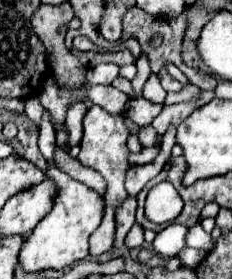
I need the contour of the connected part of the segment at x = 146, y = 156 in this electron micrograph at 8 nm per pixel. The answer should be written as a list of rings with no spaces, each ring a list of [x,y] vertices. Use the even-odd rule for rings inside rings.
[[[144,147],[140,153],[132,153],[132,165],[142,165],[142,163],[152,163],[154,159],[156,159],[156,155],[158,155],[158,147]]]

